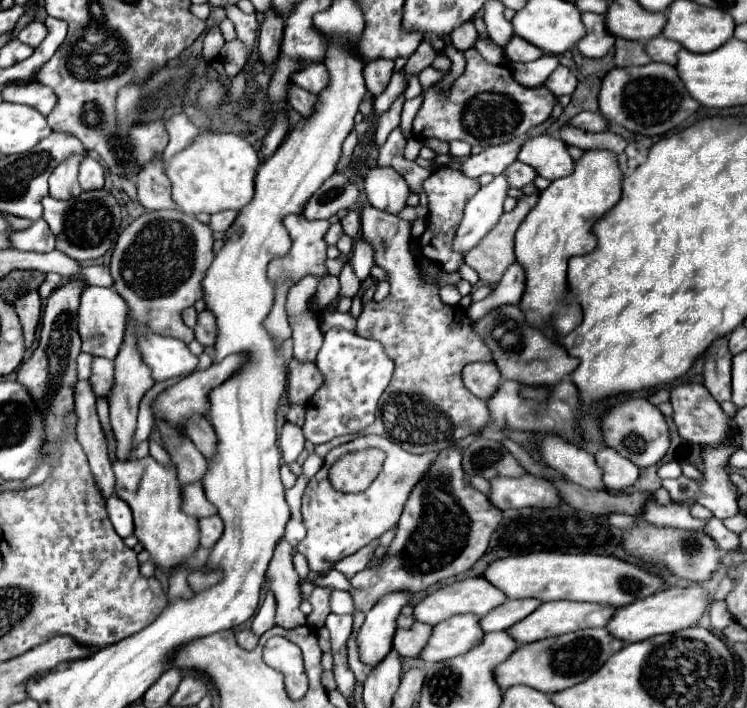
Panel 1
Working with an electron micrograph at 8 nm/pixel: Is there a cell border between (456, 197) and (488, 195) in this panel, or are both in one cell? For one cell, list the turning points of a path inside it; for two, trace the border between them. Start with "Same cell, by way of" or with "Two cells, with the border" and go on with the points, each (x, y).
Two cells, with the border (464, 255), (452, 251), (452, 241), (454, 240), (456, 229), (462, 220), (464, 207), (479, 191), (480, 187)

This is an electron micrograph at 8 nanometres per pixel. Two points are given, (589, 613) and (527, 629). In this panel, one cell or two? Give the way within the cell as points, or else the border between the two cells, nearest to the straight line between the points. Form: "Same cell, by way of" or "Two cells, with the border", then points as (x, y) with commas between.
Same cell, by way of (558, 612)

